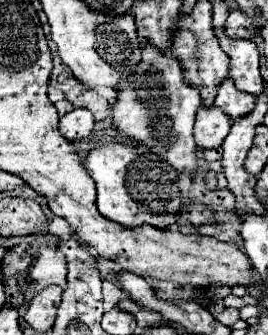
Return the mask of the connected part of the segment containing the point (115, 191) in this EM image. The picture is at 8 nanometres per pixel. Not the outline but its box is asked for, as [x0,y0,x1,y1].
[85,142,183,230]

